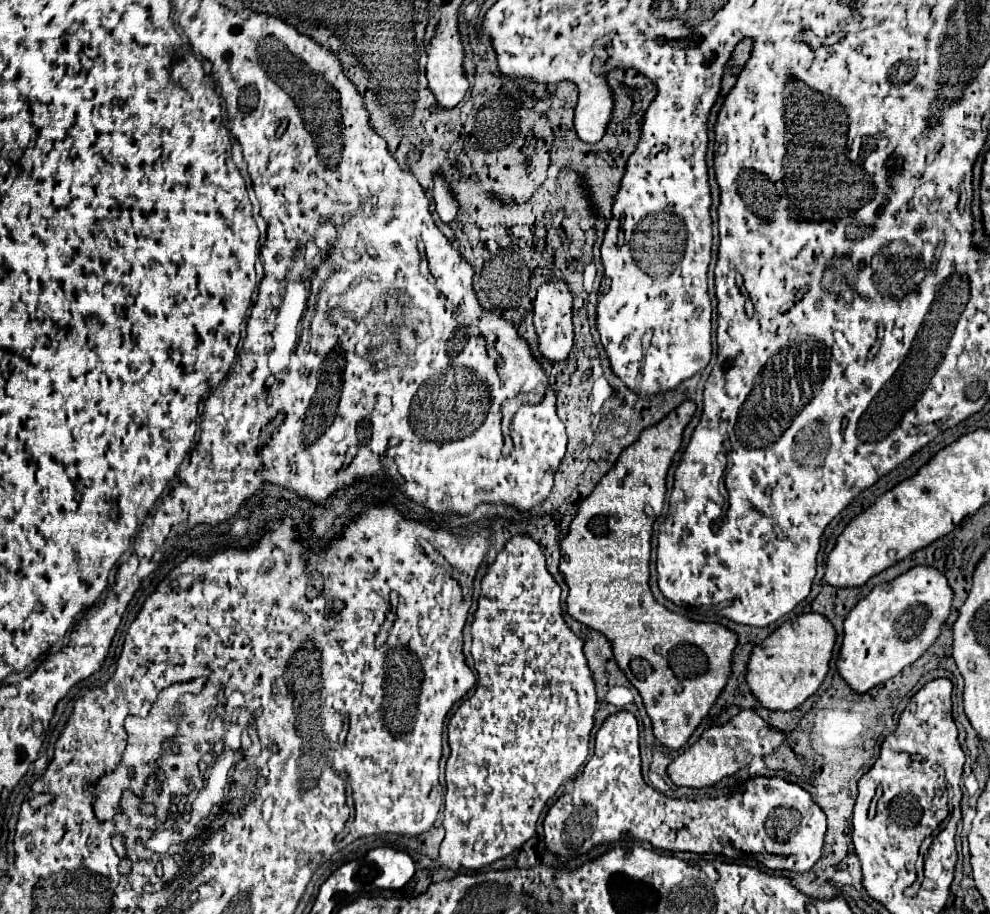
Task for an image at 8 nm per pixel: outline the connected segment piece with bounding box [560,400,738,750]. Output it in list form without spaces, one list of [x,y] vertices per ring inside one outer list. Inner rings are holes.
[[[686,400],[656,426],[646,428],[640,438],[620,454],[614,468],[598,482],[594,492],[586,500],[582,500],[578,514],[570,524],[568,536],[560,542],[560,572],[564,574],[564,580],[570,588],[570,594],[566,598],[568,614],[574,620],[602,632],[612,642],[618,666],[624,670],[626,678],[644,700],[646,712],[654,726],[654,736],[672,750],[682,748],[690,740],[692,732],[700,726],[702,718],[710,712],[710,708],[722,694],[732,674],[734,648],[738,644],[736,632],[722,624],[694,622],[682,614],[666,610],[654,600],[648,586],[652,524],[662,512],[666,500],[666,476],[674,454],[680,450],[682,432],[694,412],[696,404],[692,400]],[[632,658],[642,658],[650,664],[630,664]]]

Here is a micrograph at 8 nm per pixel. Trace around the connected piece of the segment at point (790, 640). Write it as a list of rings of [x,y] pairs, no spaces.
[[[802,614],[784,622],[760,646],[754,648],[748,662],[748,686],[758,702],[770,710],[794,710],[806,702],[824,682],[832,650],[836,644],[836,630],[832,622],[818,614]]]

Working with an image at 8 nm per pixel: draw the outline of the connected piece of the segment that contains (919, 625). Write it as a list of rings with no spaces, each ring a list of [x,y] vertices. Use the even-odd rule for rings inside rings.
[[[914,566],[892,582],[874,586],[844,620],[844,642],[836,662],[840,676],[858,694],[864,694],[900,674],[936,642],[942,624],[950,616],[952,598],[954,590],[948,586],[946,576],[926,566]]]

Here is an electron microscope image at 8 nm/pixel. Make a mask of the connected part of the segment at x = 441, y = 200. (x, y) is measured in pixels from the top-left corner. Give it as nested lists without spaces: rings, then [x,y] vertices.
[[[436,178],[434,180],[434,188],[432,188],[432,196],[434,196],[434,202],[436,202],[436,212],[440,216],[442,222],[452,222],[454,216],[456,216],[456,210],[458,210],[458,204],[456,200],[452,198],[450,194],[450,188],[448,184],[442,180],[442,178]]]

